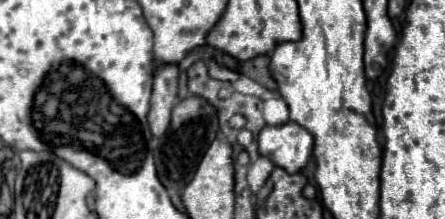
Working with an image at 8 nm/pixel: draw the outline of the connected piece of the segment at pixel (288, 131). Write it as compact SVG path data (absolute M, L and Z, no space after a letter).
M293 121L277 127L273 125L263 127L257 143L259 153L263 157L271 159L275 165L291 173L301 171L313 153L311 133Z

